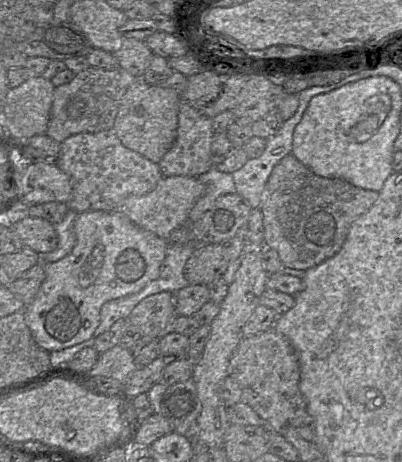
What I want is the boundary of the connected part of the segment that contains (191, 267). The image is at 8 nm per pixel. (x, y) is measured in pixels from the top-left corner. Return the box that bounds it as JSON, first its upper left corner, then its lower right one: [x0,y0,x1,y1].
[184,244,229,285]

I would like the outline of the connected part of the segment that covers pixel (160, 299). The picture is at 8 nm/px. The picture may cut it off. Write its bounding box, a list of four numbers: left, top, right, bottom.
[128,292,177,339]

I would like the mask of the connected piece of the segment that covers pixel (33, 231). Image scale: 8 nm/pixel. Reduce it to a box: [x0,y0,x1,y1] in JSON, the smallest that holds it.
[12,217,58,255]

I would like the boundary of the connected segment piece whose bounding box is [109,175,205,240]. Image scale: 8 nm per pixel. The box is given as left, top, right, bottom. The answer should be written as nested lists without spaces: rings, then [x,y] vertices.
[[[164,176],[152,191],[139,196],[130,196],[118,204],[118,211],[109,212],[123,213],[135,225],[154,233],[164,240],[168,240],[173,230],[187,222],[190,210],[196,201],[204,194],[204,192],[205,186],[199,181],[197,176]]]

